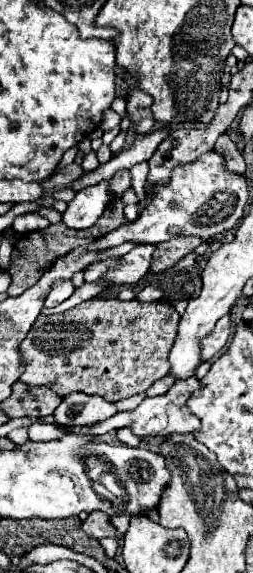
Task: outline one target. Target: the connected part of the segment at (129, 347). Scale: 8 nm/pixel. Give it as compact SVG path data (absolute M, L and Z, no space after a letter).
M94 297L64 313L40 315L26 339L20 343L20 355L24 371L20 381L26 385L46 385L60 397L70 391L82 391L88 395L100 395L106 401L118 401L144 393L154 381L168 375L166 355L170 343L174 343L174 331L180 315L176 309L162 301L140 303L140 301L118 301L114 297Z

